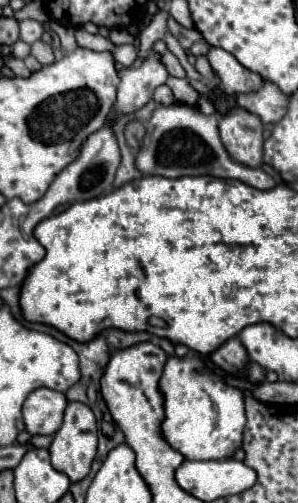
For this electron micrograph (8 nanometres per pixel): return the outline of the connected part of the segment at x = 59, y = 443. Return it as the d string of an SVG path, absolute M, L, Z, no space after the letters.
M83 402L67 404L63 426L57 430L57 434L49 446L49 452L51 452L51 464L57 470L65 472L71 478L71 482L77 482L89 474L91 462L97 454L97 420L89 406L85 406Z

